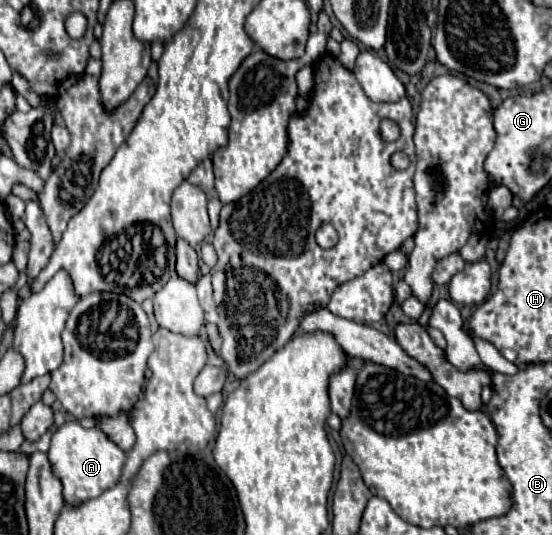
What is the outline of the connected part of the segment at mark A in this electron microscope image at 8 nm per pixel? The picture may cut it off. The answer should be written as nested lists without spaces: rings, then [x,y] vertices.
[[[76,420],[64,422],[52,434],[52,446],[48,450],[48,458],[54,466],[54,474],[62,480],[64,500],[68,504],[80,504],[90,498],[100,496],[104,490],[112,488],[122,472],[126,462],[126,452],[116,446],[98,426],[82,428]]]

